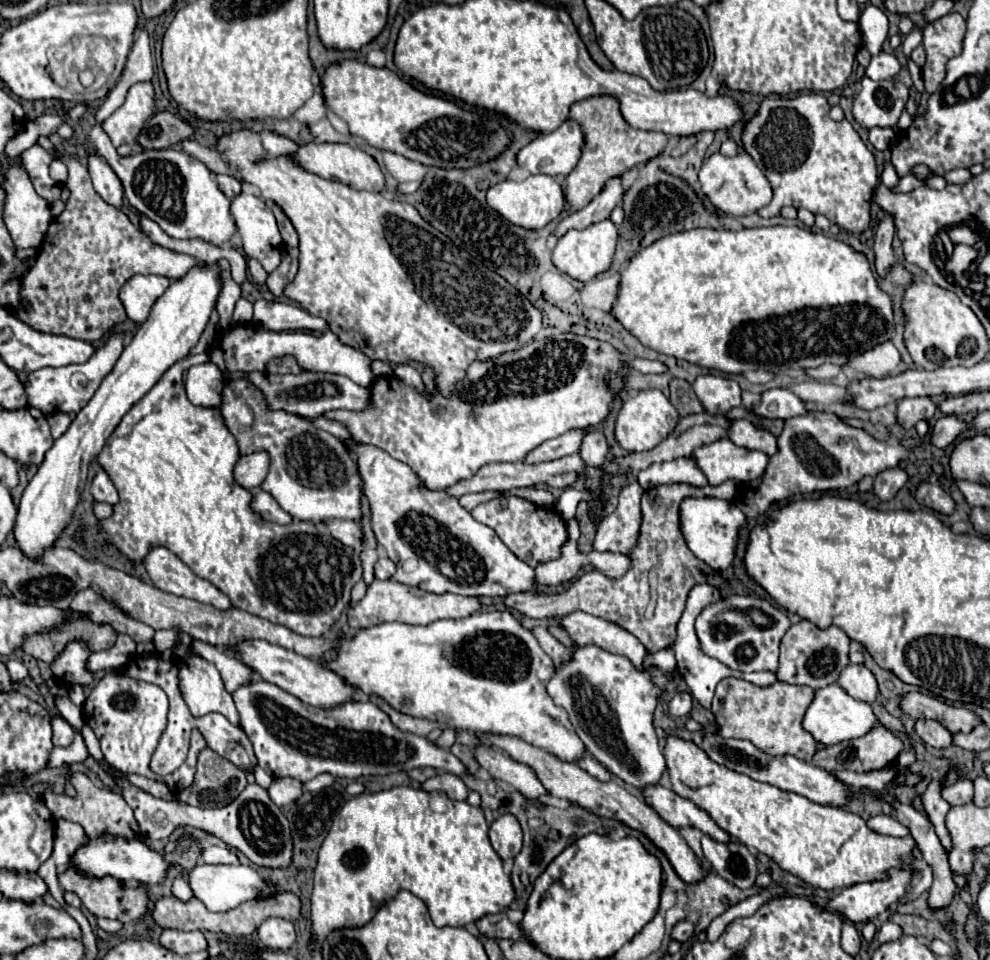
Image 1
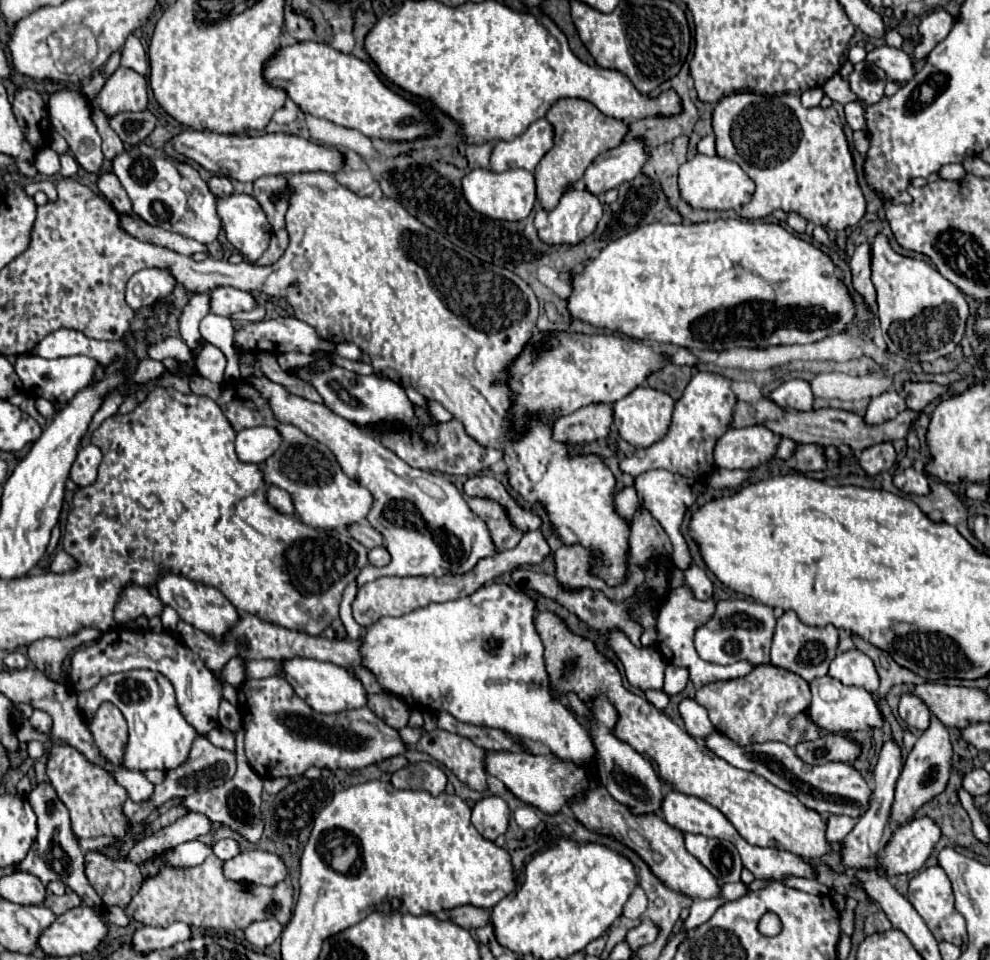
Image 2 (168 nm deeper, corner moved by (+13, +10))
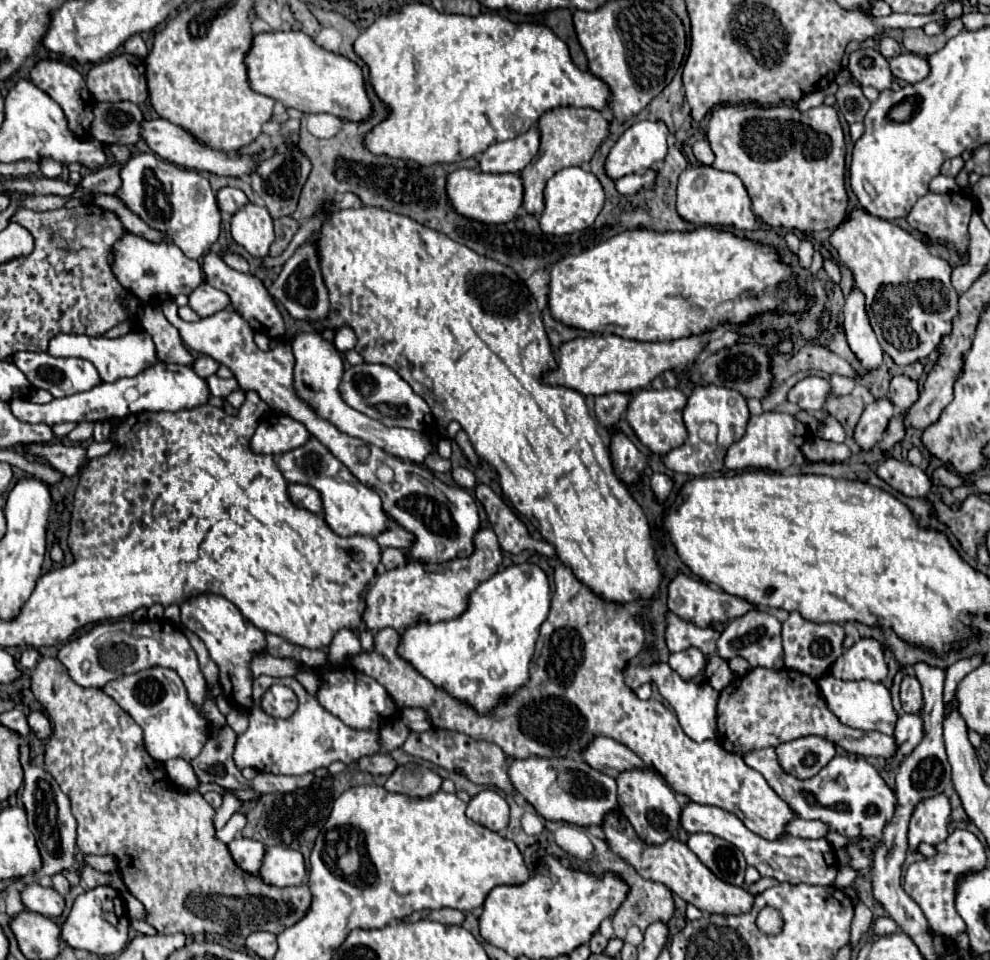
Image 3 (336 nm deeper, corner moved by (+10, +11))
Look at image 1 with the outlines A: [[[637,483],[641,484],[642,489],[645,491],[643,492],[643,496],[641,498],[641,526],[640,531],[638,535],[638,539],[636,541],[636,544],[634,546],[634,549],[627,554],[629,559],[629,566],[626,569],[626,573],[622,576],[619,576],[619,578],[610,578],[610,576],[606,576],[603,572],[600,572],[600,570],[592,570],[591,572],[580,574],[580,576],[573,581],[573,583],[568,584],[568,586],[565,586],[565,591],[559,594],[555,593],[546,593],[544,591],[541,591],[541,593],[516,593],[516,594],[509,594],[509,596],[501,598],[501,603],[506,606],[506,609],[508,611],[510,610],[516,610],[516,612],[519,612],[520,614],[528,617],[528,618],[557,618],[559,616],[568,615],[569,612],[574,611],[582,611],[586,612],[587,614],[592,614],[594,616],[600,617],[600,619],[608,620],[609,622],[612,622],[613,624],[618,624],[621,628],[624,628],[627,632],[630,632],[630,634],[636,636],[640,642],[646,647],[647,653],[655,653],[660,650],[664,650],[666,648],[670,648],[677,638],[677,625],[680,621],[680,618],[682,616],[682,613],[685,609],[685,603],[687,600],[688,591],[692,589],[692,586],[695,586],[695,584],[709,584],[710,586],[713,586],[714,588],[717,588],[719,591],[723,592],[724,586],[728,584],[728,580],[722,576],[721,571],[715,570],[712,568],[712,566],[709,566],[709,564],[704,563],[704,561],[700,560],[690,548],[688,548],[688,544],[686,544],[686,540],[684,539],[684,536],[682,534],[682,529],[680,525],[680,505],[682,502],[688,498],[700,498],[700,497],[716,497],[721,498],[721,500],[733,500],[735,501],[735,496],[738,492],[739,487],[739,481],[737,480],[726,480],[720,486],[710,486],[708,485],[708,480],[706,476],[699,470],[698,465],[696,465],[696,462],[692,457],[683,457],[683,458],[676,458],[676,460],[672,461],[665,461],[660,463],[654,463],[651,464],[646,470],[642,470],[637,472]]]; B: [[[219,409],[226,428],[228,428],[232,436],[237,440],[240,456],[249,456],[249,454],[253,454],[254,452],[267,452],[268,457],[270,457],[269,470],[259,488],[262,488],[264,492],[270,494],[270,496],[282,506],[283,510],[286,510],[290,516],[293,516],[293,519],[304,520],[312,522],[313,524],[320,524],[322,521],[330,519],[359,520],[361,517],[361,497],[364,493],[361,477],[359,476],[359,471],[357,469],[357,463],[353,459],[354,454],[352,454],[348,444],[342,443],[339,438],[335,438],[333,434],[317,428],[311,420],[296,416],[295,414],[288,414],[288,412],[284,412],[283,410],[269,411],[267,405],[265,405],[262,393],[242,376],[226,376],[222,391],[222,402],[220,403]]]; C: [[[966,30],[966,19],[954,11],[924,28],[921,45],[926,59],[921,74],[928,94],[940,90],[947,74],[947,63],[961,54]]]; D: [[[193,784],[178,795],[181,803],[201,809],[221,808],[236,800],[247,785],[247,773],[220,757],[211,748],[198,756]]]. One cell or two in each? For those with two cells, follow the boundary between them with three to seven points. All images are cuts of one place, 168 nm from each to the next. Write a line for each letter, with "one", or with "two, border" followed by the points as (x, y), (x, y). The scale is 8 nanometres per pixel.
A: two, border (707, 485), (695, 486), (690, 483), (681, 482), (653, 485), (645, 490)
B: one
C: one
D: one

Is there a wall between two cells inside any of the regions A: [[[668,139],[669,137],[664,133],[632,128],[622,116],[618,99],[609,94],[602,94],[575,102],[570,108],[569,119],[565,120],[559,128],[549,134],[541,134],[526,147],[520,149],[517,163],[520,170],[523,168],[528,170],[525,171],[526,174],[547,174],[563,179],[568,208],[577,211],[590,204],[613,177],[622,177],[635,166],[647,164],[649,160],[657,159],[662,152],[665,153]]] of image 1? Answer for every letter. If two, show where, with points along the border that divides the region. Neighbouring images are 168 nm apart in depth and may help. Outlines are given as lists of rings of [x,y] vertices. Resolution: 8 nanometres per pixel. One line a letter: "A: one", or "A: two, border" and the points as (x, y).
A: two, border (569, 119), (575, 119), (580, 124), (583, 130), (583, 147), (576, 165), (562, 178)

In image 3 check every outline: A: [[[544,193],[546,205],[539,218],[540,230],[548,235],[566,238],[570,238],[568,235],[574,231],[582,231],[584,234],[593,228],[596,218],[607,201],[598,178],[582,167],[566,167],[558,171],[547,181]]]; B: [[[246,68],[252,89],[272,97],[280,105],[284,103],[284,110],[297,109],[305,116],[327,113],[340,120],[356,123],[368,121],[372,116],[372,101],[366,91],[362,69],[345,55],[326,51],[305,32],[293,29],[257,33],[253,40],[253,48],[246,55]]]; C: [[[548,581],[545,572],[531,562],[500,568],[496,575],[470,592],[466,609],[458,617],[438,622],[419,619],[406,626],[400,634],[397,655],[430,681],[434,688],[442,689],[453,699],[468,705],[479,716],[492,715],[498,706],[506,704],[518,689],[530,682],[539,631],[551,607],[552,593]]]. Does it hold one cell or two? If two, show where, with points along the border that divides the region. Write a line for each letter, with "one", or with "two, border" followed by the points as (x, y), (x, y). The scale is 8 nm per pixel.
A: one
B: one
C: one

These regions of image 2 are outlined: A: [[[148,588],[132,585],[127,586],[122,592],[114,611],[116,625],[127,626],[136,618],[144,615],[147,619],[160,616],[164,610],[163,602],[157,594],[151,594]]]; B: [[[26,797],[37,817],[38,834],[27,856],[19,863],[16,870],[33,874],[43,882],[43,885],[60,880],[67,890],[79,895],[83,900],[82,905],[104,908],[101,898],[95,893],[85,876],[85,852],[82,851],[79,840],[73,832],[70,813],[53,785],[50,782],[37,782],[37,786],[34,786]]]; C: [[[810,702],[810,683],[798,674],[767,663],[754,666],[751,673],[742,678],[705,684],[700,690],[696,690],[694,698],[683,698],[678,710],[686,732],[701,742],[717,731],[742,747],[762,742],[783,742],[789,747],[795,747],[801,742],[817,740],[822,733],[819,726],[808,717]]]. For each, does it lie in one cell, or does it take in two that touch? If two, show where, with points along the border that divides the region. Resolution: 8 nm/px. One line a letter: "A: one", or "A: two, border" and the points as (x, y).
A: one
B: one
C: two, border (693, 699), (706, 710), (710, 722), (716, 730)

